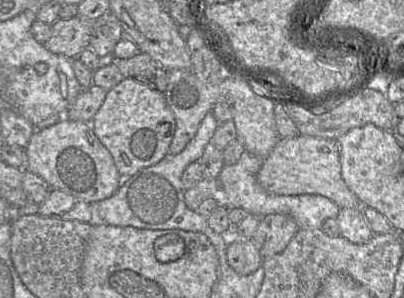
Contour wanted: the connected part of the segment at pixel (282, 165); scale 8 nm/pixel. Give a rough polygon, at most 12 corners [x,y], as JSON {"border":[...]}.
{"border":[[281,138],[257,182],[276,195],[362,203],[342,178],[336,139]]}

